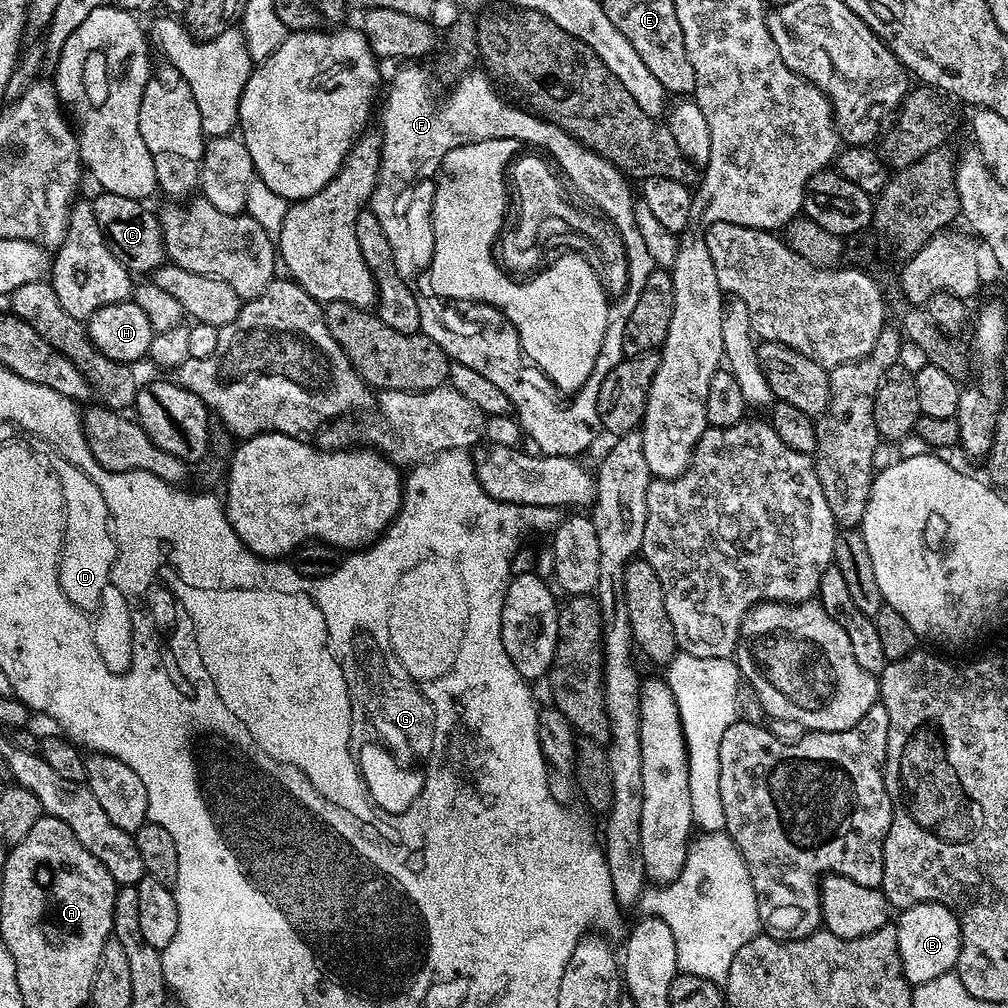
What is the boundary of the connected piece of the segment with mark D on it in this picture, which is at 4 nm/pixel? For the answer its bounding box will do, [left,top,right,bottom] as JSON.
[54,451,118,611]

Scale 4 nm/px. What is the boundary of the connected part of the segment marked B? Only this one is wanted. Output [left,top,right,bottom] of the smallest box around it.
[895,900,960,986]

